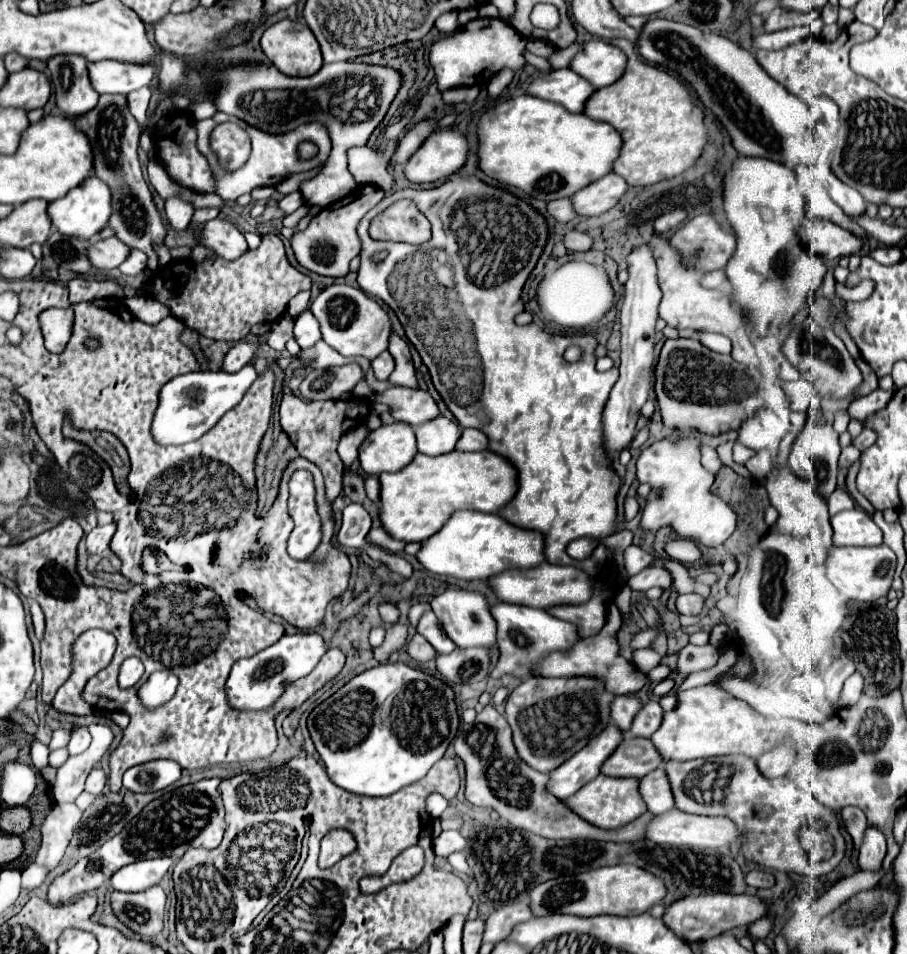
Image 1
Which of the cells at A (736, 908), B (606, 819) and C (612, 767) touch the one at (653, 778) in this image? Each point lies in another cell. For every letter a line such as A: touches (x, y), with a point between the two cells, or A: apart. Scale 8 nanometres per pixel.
A: apart
B: touches (641, 795)
C: touches (650, 771)

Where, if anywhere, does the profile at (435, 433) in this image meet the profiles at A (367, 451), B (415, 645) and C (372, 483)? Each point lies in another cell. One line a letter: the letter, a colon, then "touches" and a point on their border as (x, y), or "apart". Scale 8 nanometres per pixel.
A: touches (415, 441)
B: apart
C: apart

